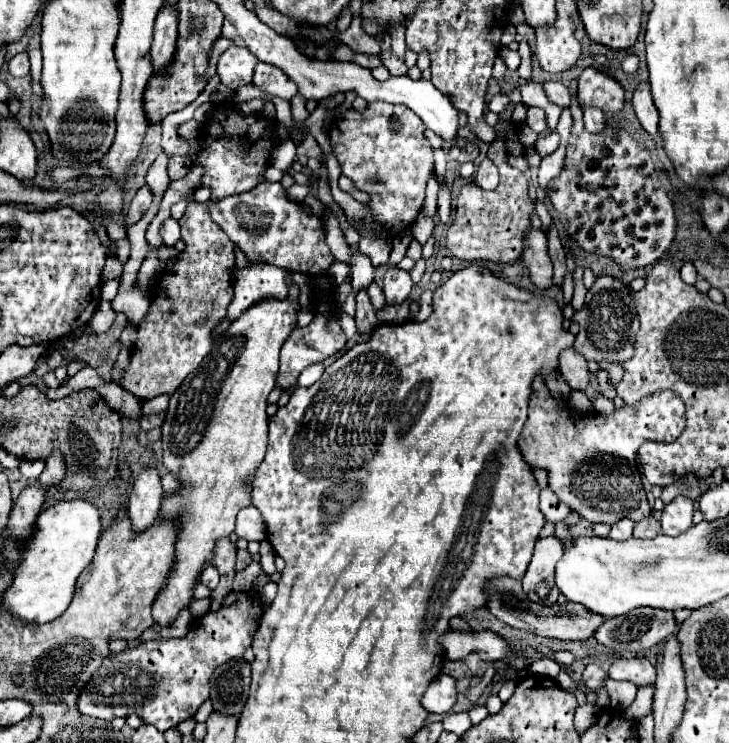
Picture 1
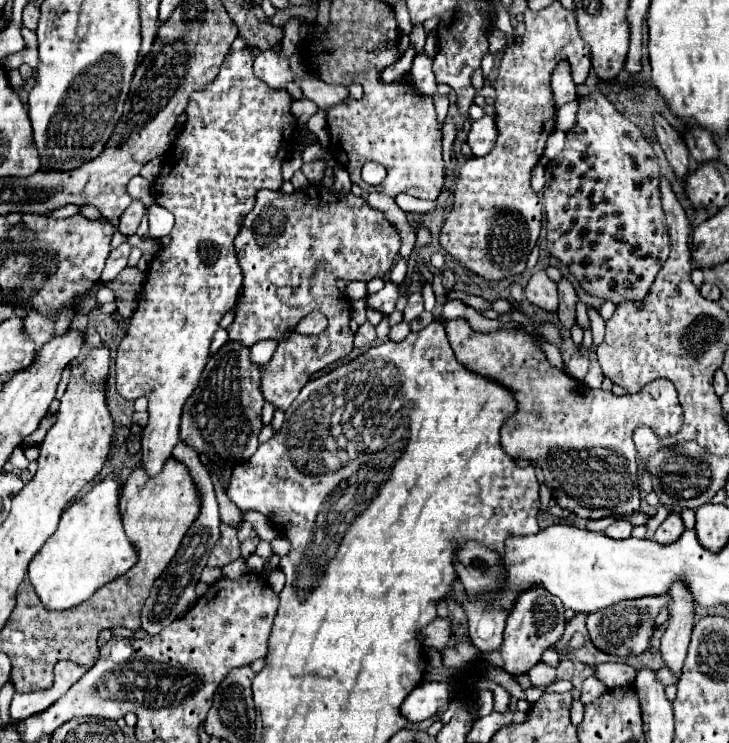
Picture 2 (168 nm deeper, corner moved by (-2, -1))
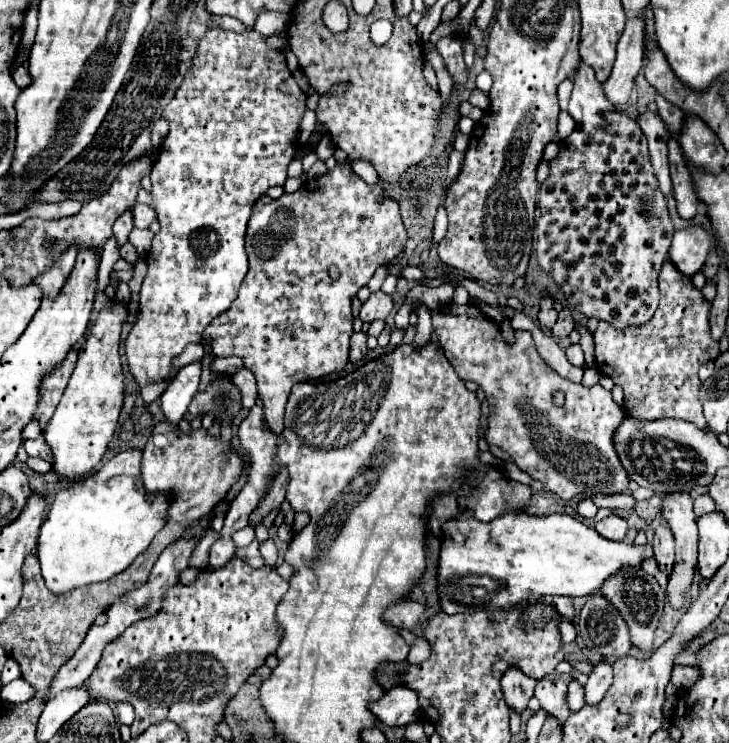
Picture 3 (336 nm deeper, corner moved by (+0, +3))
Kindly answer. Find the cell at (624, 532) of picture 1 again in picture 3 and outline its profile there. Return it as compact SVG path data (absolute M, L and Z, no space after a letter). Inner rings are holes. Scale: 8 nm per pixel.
M610 514L608 518L596 522L596 524L594 524L594 530L596 530L600 536L604 536L606 540L624 540L624 536L626 536L626 532L628 532L628 524L626 524L626 520L622 520L620 516Z

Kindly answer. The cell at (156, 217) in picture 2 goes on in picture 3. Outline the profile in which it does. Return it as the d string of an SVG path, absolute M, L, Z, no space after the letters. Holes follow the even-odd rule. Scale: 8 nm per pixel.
M136 204L132 208L132 216L134 216L134 226L136 228L148 228L154 220L154 210L148 204Z

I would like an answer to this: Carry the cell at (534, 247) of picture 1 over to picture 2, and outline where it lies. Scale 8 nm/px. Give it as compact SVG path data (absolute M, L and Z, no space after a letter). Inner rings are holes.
M538 270L538 272L532 274L532 278L528 280L526 298L528 298L528 302L534 304L534 306L540 306L540 308L544 308L544 310L556 310L556 308L558 308L556 282L552 282L544 270Z

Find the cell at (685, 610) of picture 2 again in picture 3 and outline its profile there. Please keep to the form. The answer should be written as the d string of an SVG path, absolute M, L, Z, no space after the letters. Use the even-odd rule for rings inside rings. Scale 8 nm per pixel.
M670 492L670 496L662 496L662 510L660 516L668 522L674 540L676 540L676 564L674 572L668 580L668 598L674 608L682 608L684 596L694 582L696 572L696 554L698 554L698 530L696 530L696 516L692 510L692 498L686 492Z

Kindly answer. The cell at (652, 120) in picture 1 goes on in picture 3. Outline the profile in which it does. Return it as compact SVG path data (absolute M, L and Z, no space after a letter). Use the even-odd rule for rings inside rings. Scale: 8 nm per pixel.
M674 138L668 140L668 158L670 158L672 192L674 192L674 198L676 198L678 214L680 214L680 218L690 220L698 212L698 198L696 198L696 192L694 192L690 170L686 168L680 144Z

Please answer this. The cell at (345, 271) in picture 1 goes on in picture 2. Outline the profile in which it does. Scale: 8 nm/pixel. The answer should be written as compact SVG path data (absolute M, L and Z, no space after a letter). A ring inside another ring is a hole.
M358 280L348 282L348 286L346 286L346 296L348 296L350 300L360 300L360 298L364 298L364 296L366 296L366 282L358 282Z

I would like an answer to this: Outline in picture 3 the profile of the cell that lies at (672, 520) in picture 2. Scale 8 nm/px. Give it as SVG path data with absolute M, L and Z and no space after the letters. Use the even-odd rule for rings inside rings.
M660 524L654 530L652 546L654 546L654 558L658 562L658 568L666 576L670 576L670 572L674 568L674 536L666 524Z

